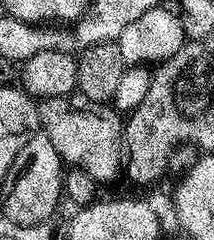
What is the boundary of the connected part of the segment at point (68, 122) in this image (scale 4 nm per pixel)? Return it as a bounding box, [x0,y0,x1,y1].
[39,92,125,184]

